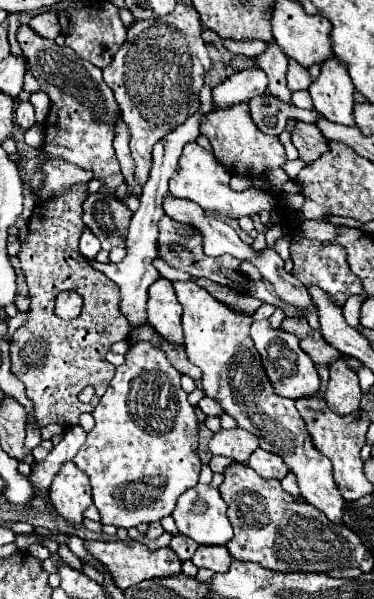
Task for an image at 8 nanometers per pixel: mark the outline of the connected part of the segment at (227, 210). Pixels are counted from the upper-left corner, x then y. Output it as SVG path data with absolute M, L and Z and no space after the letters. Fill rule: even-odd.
M188 143L180 157L178 171L174 173L170 181L170 193L174 197L182 197L182 199L190 199L198 203L204 211L212 211L212 213L234 217L234 219L244 215L252 217L252 215L258 215L260 211L272 211L272 207L276 205L276 199L268 191L251 187L248 190L236 192L230 189L228 181L230 181L228 171L216 161L214 155L206 153L198 143Z

